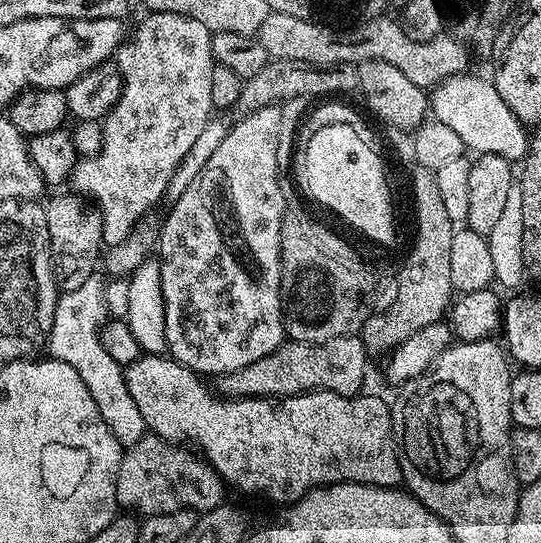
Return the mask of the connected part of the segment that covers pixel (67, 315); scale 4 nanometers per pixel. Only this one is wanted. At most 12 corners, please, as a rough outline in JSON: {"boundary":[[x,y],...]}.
{"boundary":[[98,275],[68,287],[45,352],[81,374],[119,444],[147,431],[102,346],[109,320]]}

